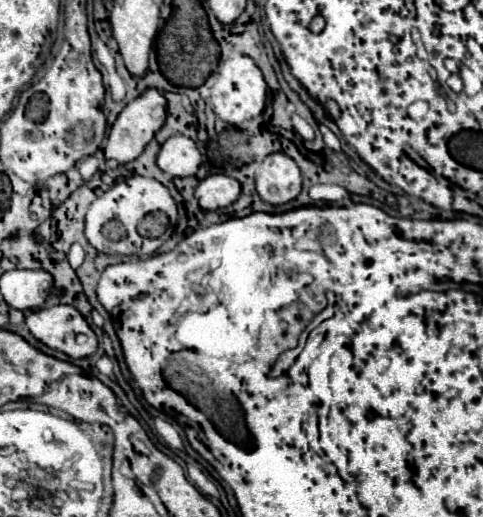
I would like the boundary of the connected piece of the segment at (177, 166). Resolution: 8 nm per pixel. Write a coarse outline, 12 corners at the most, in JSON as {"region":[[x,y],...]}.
{"region":[[174,135],[158,153],[158,167],[188,177],[202,163],[190,137]]}

